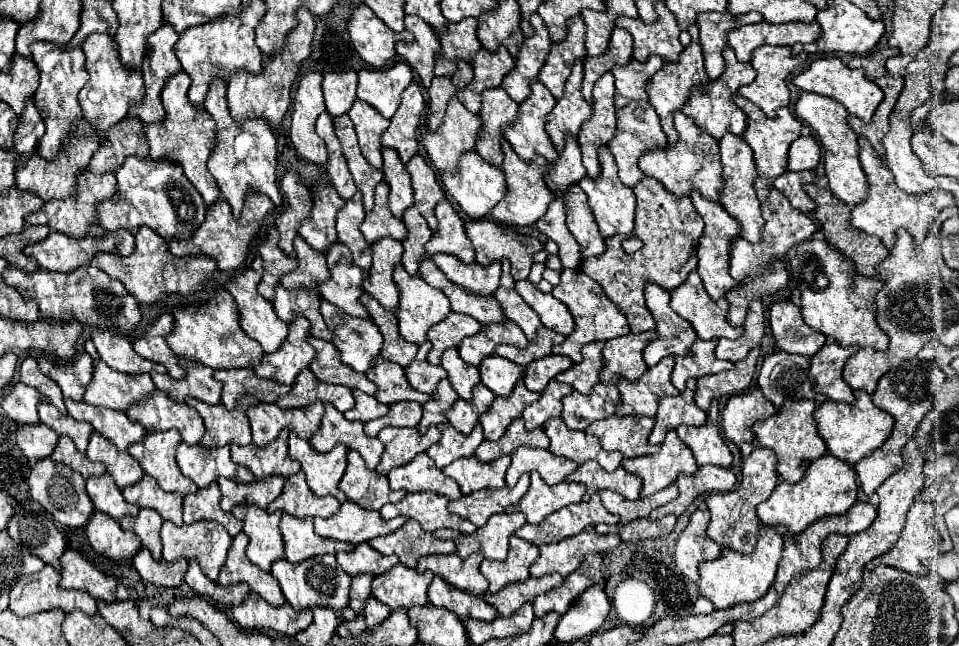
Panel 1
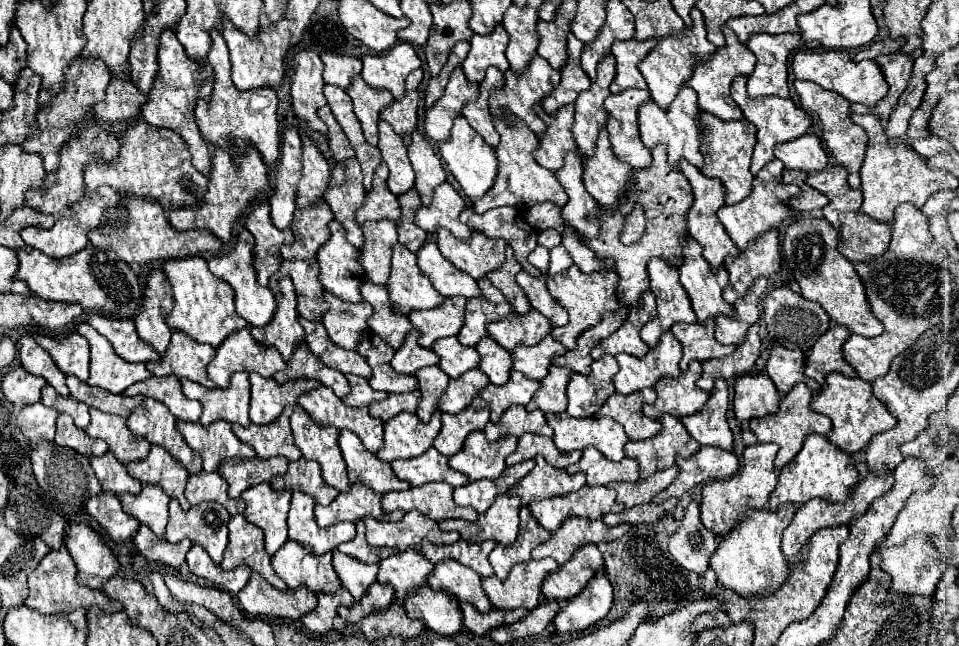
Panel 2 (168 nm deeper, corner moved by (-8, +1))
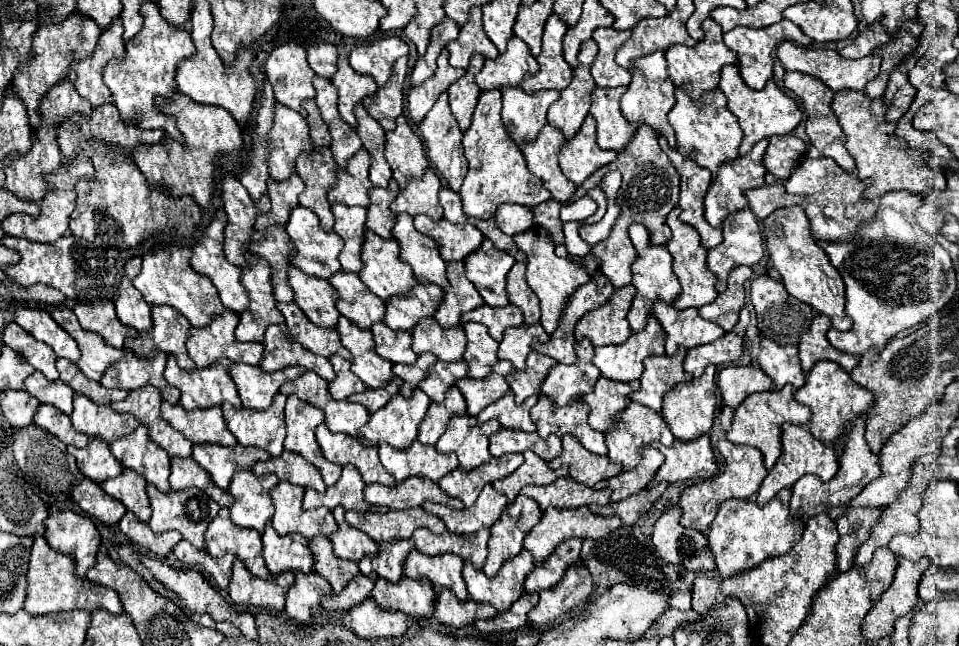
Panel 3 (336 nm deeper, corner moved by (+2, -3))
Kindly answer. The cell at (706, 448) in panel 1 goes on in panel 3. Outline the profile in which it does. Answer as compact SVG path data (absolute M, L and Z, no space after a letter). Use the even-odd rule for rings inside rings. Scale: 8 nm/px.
M707 366L701 378L679 384L671 392L667 392L661 416L671 428L673 436L681 442L693 442L705 434L711 434L715 418L715 366Z

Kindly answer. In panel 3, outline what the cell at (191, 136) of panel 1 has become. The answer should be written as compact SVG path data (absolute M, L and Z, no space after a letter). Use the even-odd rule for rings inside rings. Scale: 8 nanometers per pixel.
M145 2L141 6L141 14L145 18L143 30L131 42L127 42L123 60L113 60L111 66L105 66L103 80L113 94L115 106L119 108L123 120L129 120L133 126L141 126L141 128L165 128L165 132L173 140L183 144L183 136L177 130L175 116L171 114L165 116L155 104L155 98L161 96L163 100L171 100L171 96L177 90L177 84L175 84L177 66L179 62L195 56L195 46L191 42L189 32L171 28L171 24L163 20L157 4Z

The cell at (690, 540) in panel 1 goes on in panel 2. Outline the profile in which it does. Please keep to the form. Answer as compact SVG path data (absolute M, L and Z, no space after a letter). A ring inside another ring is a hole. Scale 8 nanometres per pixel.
M691 502L685 508L681 526L669 538L669 552L685 570L701 576L709 566L709 558L719 548L719 542L721 538L701 524L699 504Z

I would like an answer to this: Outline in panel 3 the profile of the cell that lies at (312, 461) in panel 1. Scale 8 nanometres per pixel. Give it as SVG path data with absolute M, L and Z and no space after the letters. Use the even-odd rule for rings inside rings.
M295 396L287 398L285 406L285 424L287 424L287 438L285 438L285 450L301 454L305 460L309 460L315 468L319 468L323 482L327 486L335 486L341 468L337 464L331 464L329 460L323 460L321 448L315 440L315 428L323 422L323 412L307 402L297 400Z

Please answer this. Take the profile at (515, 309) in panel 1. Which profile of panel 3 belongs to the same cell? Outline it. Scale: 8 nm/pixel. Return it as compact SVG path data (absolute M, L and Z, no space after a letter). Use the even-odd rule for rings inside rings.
M485 240L475 256L467 256L467 278L475 284L487 306L503 308L509 304L505 276L513 264L515 260L507 252L499 252L491 240Z

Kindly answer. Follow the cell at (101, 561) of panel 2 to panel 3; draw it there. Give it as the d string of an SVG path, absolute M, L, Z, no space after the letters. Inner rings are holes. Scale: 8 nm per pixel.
M57 512L47 518L45 538L53 550L73 556L75 574L85 578L87 570L95 566L101 536L91 518L75 512Z

